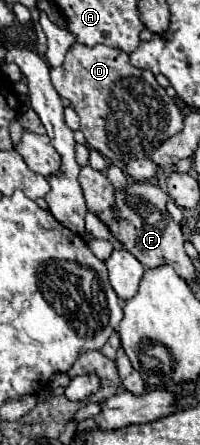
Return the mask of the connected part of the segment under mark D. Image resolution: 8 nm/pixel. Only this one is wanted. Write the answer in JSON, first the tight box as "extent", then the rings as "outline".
{"extent":[51,42,183,162],"outline":[[[75,42],[67,56],[63,66],[51,68],[51,82],[61,98],[67,98],[71,102],[71,108],[81,118],[81,132],[85,134],[85,140],[91,148],[101,152],[109,162],[121,160],[129,162],[131,158],[149,158],[169,136],[177,134],[183,128],[183,116],[171,96],[167,96],[165,88],[161,88],[149,70],[139,70],[131,66],[129,54],[123,50],[115,50],[111,46],[83,46]]]}

